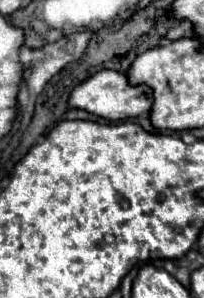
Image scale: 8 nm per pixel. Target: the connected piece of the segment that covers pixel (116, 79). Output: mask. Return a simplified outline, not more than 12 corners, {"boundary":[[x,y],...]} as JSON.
{"boundary":[[103,69],[69,105],[107,121],[149,111],[153,99],[125,73]]}

